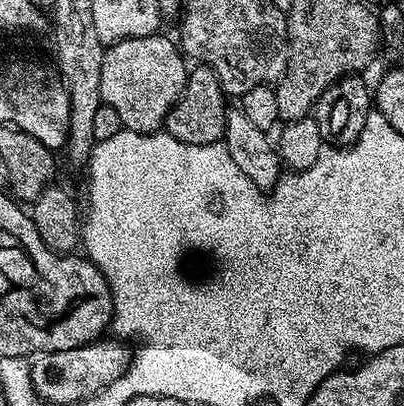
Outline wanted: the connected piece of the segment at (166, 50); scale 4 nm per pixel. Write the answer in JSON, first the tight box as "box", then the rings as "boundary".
{"box":[100,35,190,133],"boundary":[[[160,35],[119,40],[104,49],[100,98],[118,110],[118,118],[129,132],[159,133],[188,81],[190,68],[184,65],[186,60],[177,41]]]}

